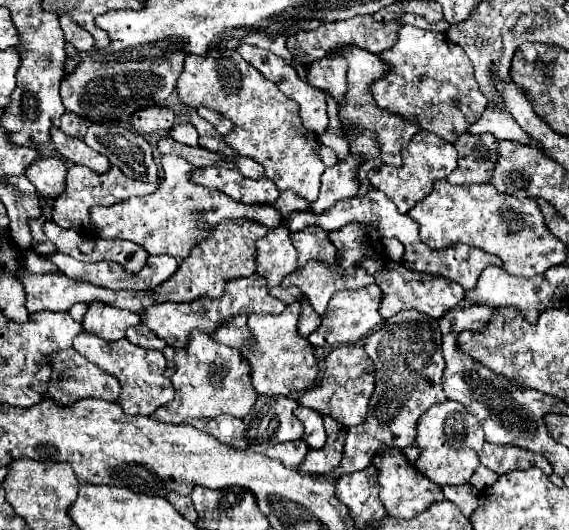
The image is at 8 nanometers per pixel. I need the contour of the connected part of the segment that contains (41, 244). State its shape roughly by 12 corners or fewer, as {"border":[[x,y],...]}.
{"border":[[44,217],[30,221],[36,225],[36,251],[44,255],[56,251],[48,239],[44,239],[40,223]]}

